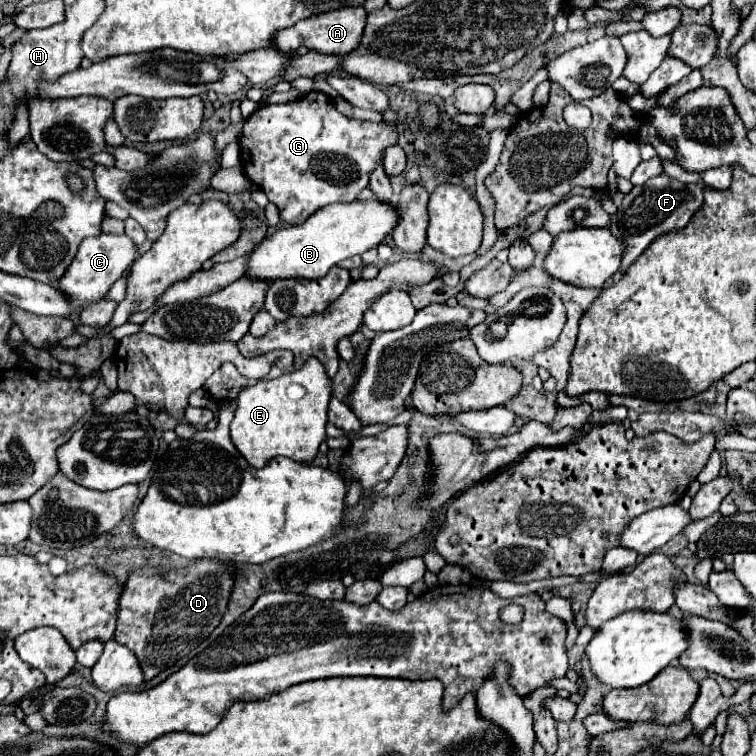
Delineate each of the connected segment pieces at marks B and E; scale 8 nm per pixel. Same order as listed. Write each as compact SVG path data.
M375 198L365 202L355 200L351 204L329 204L307 218L307 222L299 226L279 228L271 236L265 236L265 240L251 252L245 276L265 282L279 278L321 278L331 266L339 264L341 260L379 246L381 240L395 228L397 220L397 208Z
M309 358L297 372L283 374L275 380L259 380L255 386L239 392L235 418L229 426L231 440L253 468L263 468L275 456L285 456L295 462L311 462L327 436L325 424L329 400L331 380L327 378L323 364Z

